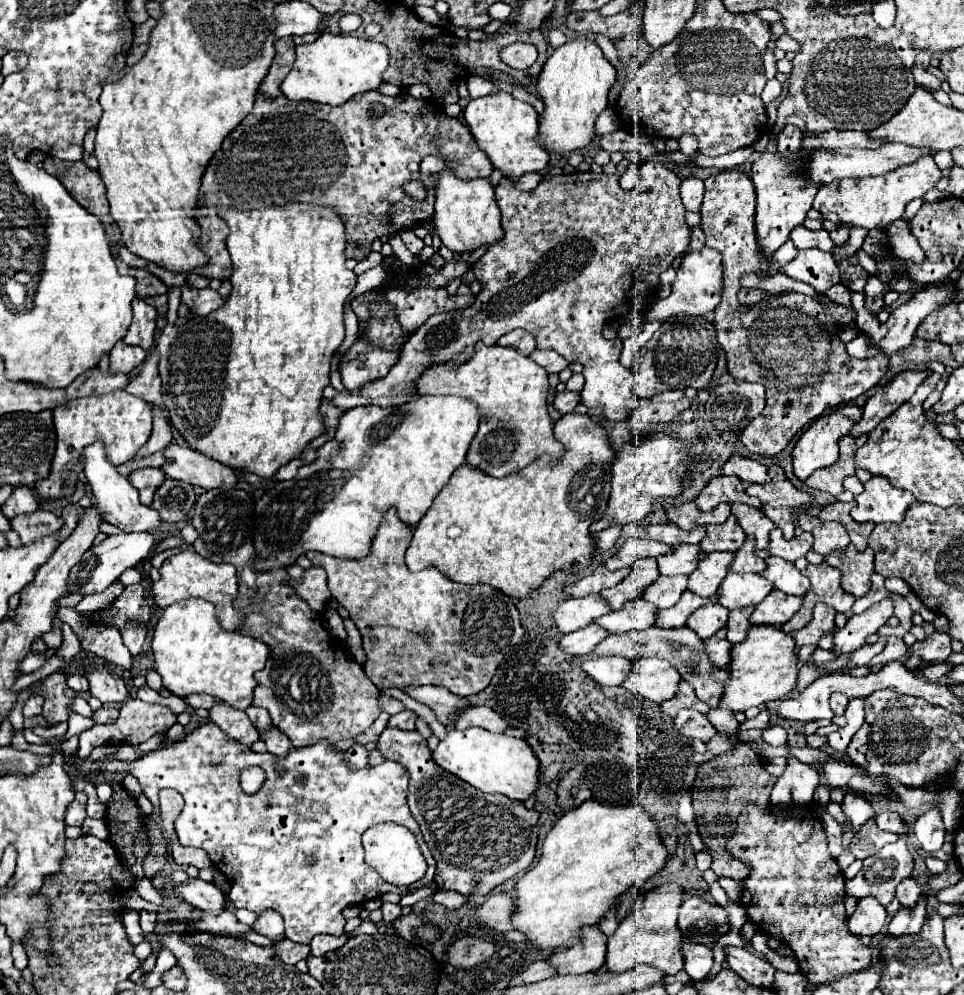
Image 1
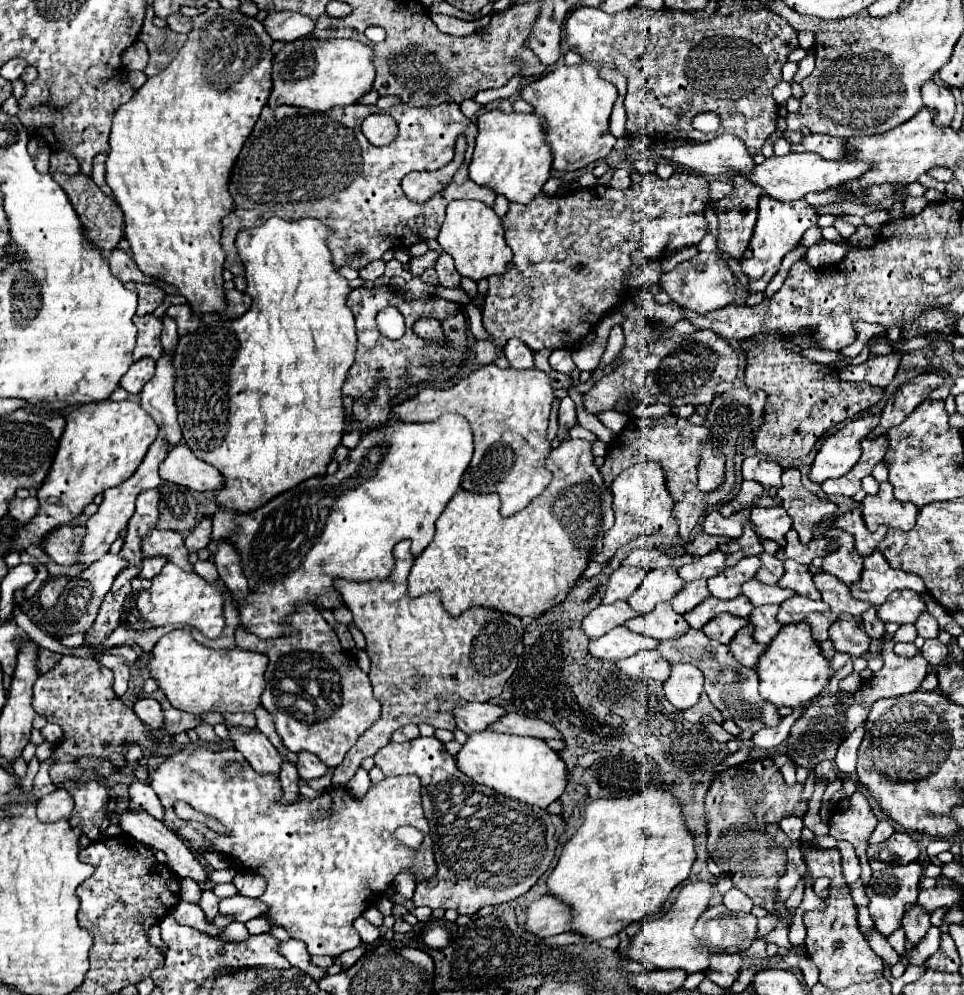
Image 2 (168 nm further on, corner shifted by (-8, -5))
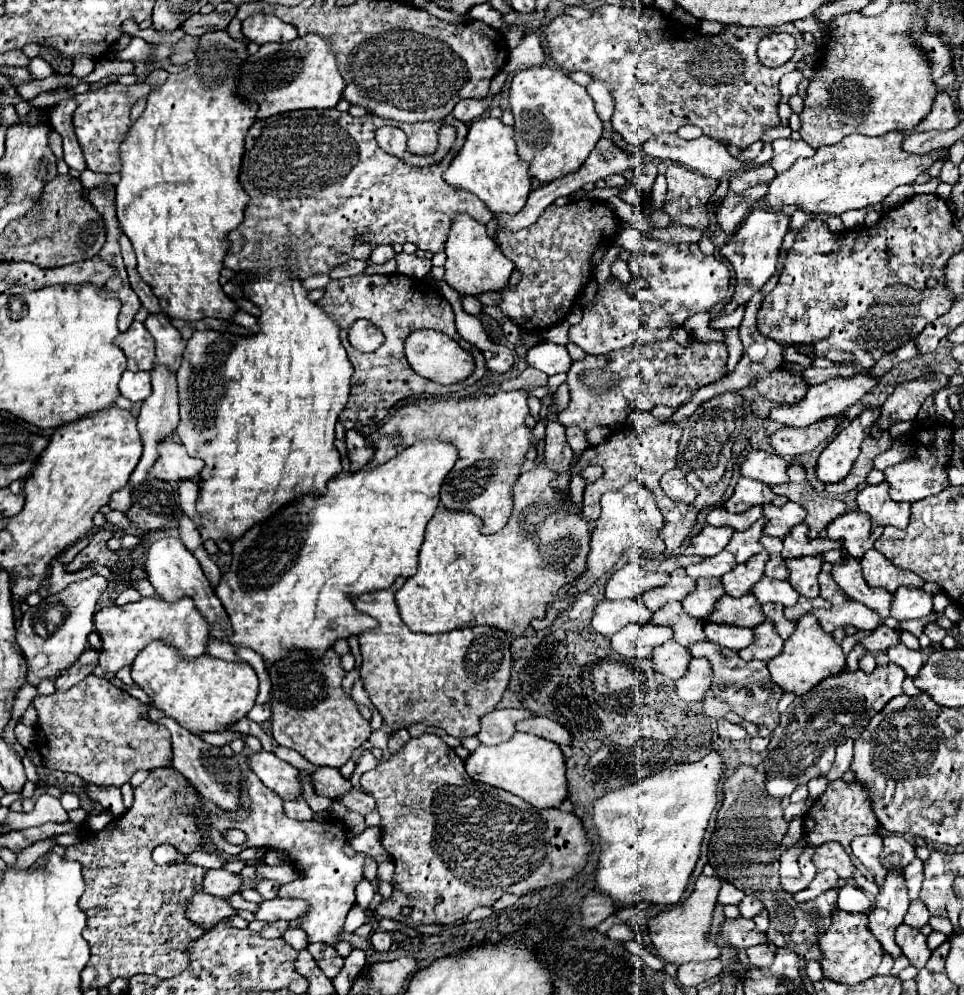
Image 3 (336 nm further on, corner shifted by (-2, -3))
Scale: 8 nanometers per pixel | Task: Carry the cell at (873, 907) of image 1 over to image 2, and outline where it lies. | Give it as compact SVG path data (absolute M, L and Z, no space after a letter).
M873 928L873 930L865 932L865 940L867 940L867 944L869 944L889 966L897 964L897 952L891 948L891 944L887 942L887 936L885 936L885 934L881 934L877 928Z

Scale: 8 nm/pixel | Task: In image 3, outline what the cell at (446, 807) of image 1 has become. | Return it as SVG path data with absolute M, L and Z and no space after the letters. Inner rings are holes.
M435 734L411 738L403 752L391 754L389 760L363 774L361 784L377 800L383 834L381 842L395 864L393 894L371 910L375 922L391 918L411 928L421 924L449 924L451 920L465 918L473 908L491 906L503 894L525 896L545 886L565 882L585 868L591 854L591 842L583 822L575 814L537 810L507 790L489 788L471 780L465 772L465 762ZM405 906L411 908L409 916L401 914Z

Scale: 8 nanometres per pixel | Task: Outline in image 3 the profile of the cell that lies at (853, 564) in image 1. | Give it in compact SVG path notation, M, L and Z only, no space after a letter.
M869 550L867 556L863 556L863 560L859 564L861 564L861 570L863 570L863 576L865 576L867 584L871 584L875 588L885 588L887 592L895 592L899 586L921 588L925 584L917 574L893 566L877 550Z

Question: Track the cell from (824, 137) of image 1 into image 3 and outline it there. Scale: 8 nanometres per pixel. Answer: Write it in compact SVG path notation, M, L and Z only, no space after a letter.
M787 138L787 140L773 140L773 158L771 158L771 166L777 170L777 172L785 172L793 166L795 160L799 158L807 158L811 156L815 150L807 146L807 142L803 140L793 140L793 138Z

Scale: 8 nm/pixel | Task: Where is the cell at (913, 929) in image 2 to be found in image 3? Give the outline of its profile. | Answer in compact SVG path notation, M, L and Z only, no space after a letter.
M901 924L899 926L899 932L895 934L895 938L897 938L897 944L903 950L903 954L909 958L909 962L917 970L921 970L927 964L929 956L931 956L931 950L927 946L925 936L917 928L911 928L907 924Z

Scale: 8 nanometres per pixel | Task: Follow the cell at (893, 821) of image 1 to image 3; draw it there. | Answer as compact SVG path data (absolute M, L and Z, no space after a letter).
M875 834L875 836L859 836L851 842L851 850L853 854L857 856L857 860L873 872L875 876L875 884L877 886L883 886L883 880L887 876L887 870L881 866L879 862L879 854L883 850L883 842L881 842L881 836Z

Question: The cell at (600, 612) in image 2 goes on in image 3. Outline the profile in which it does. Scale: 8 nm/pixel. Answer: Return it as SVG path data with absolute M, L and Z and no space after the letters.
M603 600L595 608L595 616L591 620L591 628L603 636L613 636L627 624L649 624L651 610L643 600Z

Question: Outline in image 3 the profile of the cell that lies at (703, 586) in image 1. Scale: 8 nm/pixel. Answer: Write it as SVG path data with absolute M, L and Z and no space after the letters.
M763 550L759 556L753 556L747 564L737 564L731 572L727 572L727 576L721 578L725 592L735 598L749 594L751 588L763 578L763 568L767 560L769 560L769 554L767 550Z

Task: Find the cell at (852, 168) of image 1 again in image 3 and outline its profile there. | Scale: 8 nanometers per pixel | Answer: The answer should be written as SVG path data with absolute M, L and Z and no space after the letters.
M659 134L655 138L649 138L643 146L645 152L653 158L679 162L703 176L715 176L717 180L725 172L733 176L749 164L735 160L721 144L707 136L701 136L697 140L683 140L677 134Z

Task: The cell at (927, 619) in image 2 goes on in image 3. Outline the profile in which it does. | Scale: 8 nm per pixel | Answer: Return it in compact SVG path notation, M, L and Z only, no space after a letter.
M927 624L927 626L925 626L925 634L931 638L933 644L941 644L943 638L947 636L947 630L941 628L939 624Z

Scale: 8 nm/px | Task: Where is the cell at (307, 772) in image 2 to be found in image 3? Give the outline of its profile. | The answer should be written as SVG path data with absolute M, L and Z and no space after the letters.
M323 766L323 768L319 768L317 772L313 772L311 776L313 776L315 792L317 792L319 796L327 796L327 798L335 800L335 798L343 798L345 794L351 792L351 782L345 780L345 778L339 774L339 770L335 770L335 768Z

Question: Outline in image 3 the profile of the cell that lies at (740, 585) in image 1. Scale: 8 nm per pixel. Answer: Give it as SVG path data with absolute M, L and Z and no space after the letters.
M767 578L759 584L755 584L755 590L753 590L755 598L765 604L765 602L779 602L783 606L795 606L797 604L797 590L787 584L787 580L775 580L775 578Z

